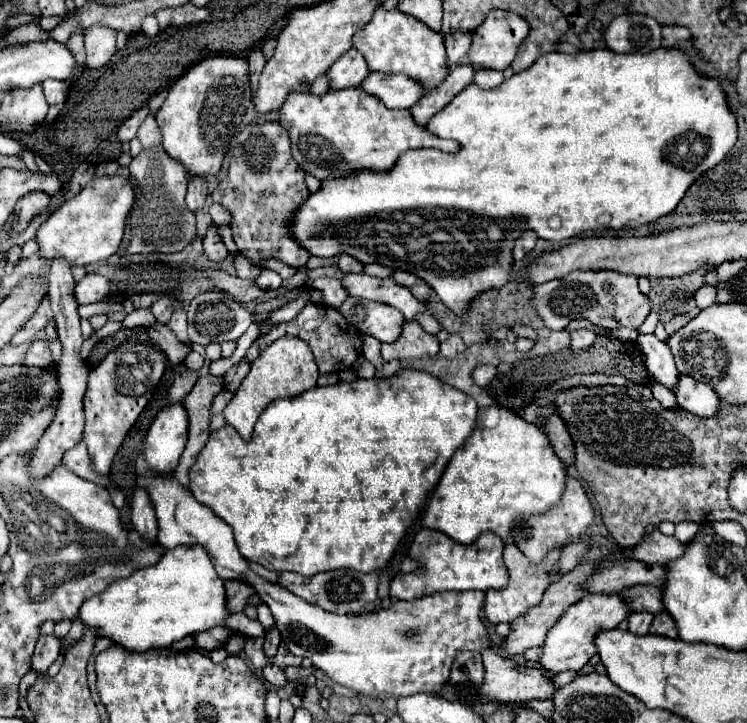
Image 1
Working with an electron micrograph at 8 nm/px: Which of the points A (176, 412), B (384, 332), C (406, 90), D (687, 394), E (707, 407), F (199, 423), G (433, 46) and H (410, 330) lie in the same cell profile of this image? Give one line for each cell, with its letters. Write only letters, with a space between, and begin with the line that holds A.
A
B
C
D E
F
G
H

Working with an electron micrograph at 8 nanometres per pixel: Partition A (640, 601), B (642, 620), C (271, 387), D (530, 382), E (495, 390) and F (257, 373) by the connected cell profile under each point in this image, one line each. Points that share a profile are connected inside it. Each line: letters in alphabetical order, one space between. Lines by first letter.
A
B
C F
D E

